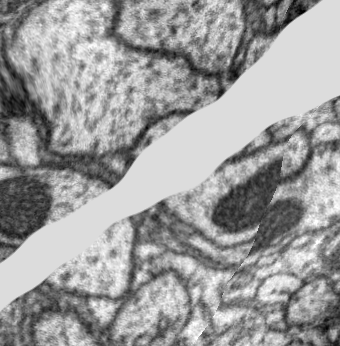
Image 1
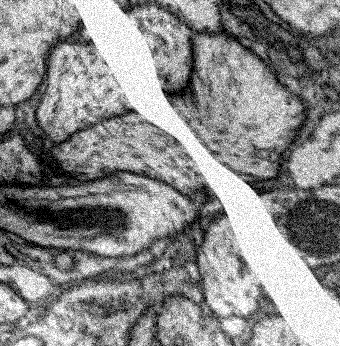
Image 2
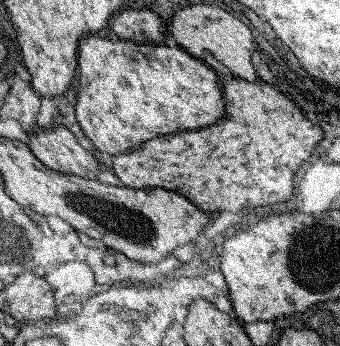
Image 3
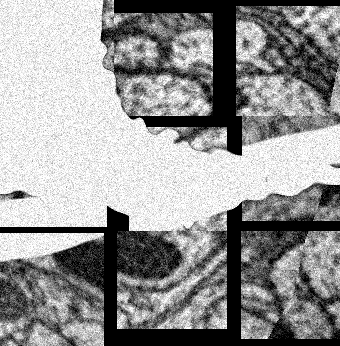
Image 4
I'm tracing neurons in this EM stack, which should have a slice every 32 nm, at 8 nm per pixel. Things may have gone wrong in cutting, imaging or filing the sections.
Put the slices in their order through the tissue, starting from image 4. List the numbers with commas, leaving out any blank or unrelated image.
4, 1, 3, 2

